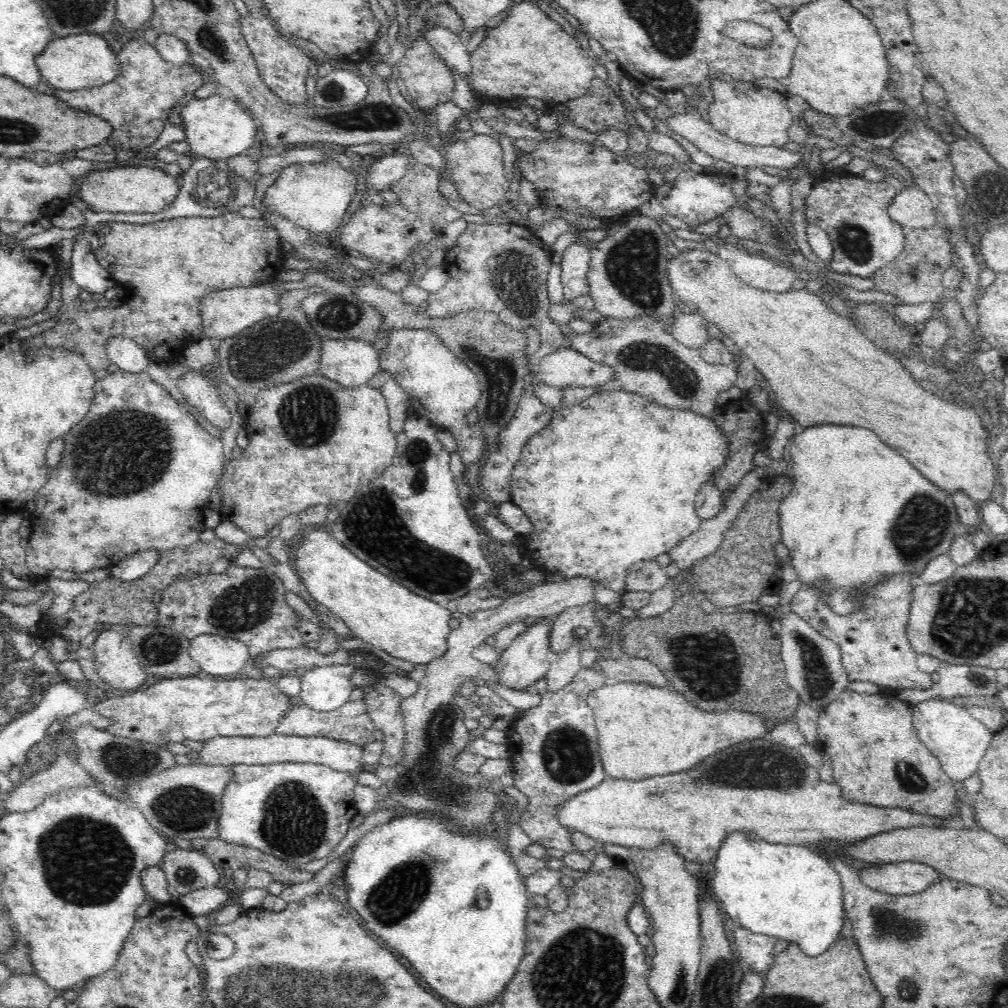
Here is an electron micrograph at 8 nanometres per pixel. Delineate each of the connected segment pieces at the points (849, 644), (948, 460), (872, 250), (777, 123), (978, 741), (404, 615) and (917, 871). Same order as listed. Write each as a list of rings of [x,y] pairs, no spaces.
[[[900,573],[884,577],[876,586],[873,586],[866,596],[866,600],[860,600],[859,609],[849,615],[838,615],[832,611],[825,602],[825,596],[818,590],[807,587],[797,592],[791,602],[791,611],[805,620],[814,630],[822,636],[829,638],[840,647],[841,661],[848,671],[849,680],[874,682],[879,687],[892,688],[894,691],[905,688],[918,688],[928,690],[933,685],[927,672],[922,672],[917,665],[918,653],[913,649],[912,643],[907,637],[907,624],[912,603],[912,590],[914,584],[910,583],[912,573]]]
[[[703,246],[680,251],[676,256],[671,257],[667,268],[667,277],[673,288],[673,292],[675,292],[677,302],[695,306],[696,313],[700,314],[706,322],[711,322],[712,325],[720,329],[722,335],[732,340],[735,344],[735,348],[740,351],[742,355],[746,355],[746,357],[754,361],[756,371],[763,374],[764,379],[768,381],[768,384],[770,384],[772,390],[776,393],[776,405],[778,406],[779,411],[789,414],[796,423],[799,422],[805,427],[823,424],[866,426],[868,430],[876,432],[878,438],[880,438],[882,442],[886,442],[888,446],[892,446],[894,450],[898,450],[902,456],[906,456],[908,461],[911,464],[914,464],[926,479],[932,481],[938,488],[944,489],[944,493],[948,493],[948,495],[951,496],[951,494],[956,491],[962,491],[962,493],[966,493],[970,499],[975,500],[978,504],[987,501],[990,498],[997,498],[1000,487],[997,476],[994,475],[996,474],[996,471],[994,470],[998,468],[998,465],[989,458],[987,450],[988,445],[986,444],[991,430],[982,425],[982,419],[980,419],[976,406],[972,407],[971,405],[971,409],[969,409],[969,406],[961,407],[957,403],[950,403],[949,401],[942,400],[936,396],[934,390],[930,387],[925,385],[920,386],[916,380],[914,380],[911,373],[898,364],[898,362],[901,361],[896,361],[888,352],[876,347],[872,341],[858,331],[854,322],[847,318],[846,313],[838,314],[834,312],[828,304],[824,303],[821,293],[812,293],[806,288],[800,290],[792,289],[786,292],[770,292],[752,287],[752,285],[746,284],[744,281],[740,280],[734,274],[734,271],[730,266],[728,266],[728,263],[722,260],[719,255],[713,254]]]
[[[846,169],[823,170],[814,174],[815,181],[809,195],[805,198],[806,222],[823,228],[832,241],[834,256],[832,256],[832,270],[871,278],[877,270],[884,268],[894,260],[904,248],[905,228],[900,223],[894,222],[889,213],[892,199],[897,195],[896,187],[890,182],[867,181],[864,177],[848,173]]]
[[[717,77],[708,86],[713,92],[714,101],[709,104],[705,118],[714,130],[741,142],[761,147],[788,147],[788,129],[794,122],[787,96],[777,90],[748,88],[738,90],[725,77]]]
[[[934,698],[914,705],[912,718],[918,739],[938,758],[942,768],[944,768],[944,772],[946,772],[953,781],[963,781],[977,774],[980,761],[984,758],[984,754],[986,754],[986,750],[988,750],[993,737],[992,731],[990,732],[990,729],[982,723],[977,714],[971,713],[968,708],[957,701]]]
[[[313,529],[295,542],[296,559],[291,564],[299,580],[316,602],[342,618],[353,636],[414,665],[427,665],[446,652],[451,612],[445,606],[414,595],[386,578],[326,530]]]
[[[899,861],[888,865],[857,865],[866,886],[894,896],[910,896],[924,892],[943,877],[938,870],[914,861]]]

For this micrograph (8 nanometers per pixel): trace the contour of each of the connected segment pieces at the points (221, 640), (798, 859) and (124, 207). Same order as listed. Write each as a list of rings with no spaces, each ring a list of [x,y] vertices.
[[[214,634],[196,636],[194,640],[188,642],[188,651],[192,660],[197,662],[202,672],[206,672],[206,676],[210,678],[237,677],[251,658],[249,648],[243,642]]]
[[[732,832],[732,834],[726,836],[726,839],[722,842],[722,846],[720,846],[717,855],[718,856],[713,860],[716,872],[714,875],[709,876],[712,890],[716,898],[720,900],[719,904],[722,910],[724,910],[730,918],[738,921],[742,928],[746,928],[749,932],[754,932],[758,935],[770,936],[772,938],[786,940],[792,944],[798,944],[799,949],[802,949],[802,952],[810,957],[822,954],[839,939],[845,917],[842,881],[838,872],[830,867],[827,856],[824,856],[819,849],[814,850],[813,848],[800,845],[771,844],[770,842],[760,840],[756,836],[751,836],[751,834],[747,834],[746,832]]]
[[[143,163],[139,166],[92,170],[79,181],[78,186],[80,200],[94,212],[139,212],[144,216],[146,212],[162,212],[170,206],[181,189],[181,180],[150,163]]]

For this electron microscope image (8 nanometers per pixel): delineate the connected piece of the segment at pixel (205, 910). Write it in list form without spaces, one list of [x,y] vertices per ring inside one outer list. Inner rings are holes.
[[[212,886],[180,895],[175,901],[180,903],[182,910],[186,911],[190,917],[202,916],[205,919],[211,918],[216,911],[226,906],[228,898],[228,891],[224,887]]]

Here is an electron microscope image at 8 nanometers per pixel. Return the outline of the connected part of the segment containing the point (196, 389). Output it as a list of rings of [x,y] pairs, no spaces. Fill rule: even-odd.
[[[190,370],[177,380],[177,388],[184,394],[187,403],[194,406],[212,426],[216,426],[221,430],[226,430],[230,426],[230,420],[232,420],[230,409],[222,401],[219,390],[210,384],[208,378],[202,372]]]

